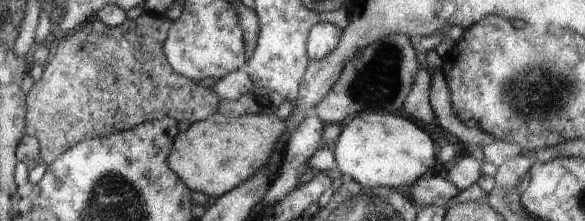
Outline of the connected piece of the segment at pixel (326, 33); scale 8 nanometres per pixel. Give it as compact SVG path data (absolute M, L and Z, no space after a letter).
M315 23L307 33L305 52L309 60L319 60L328 55L341 38L341 29L329 23Z

